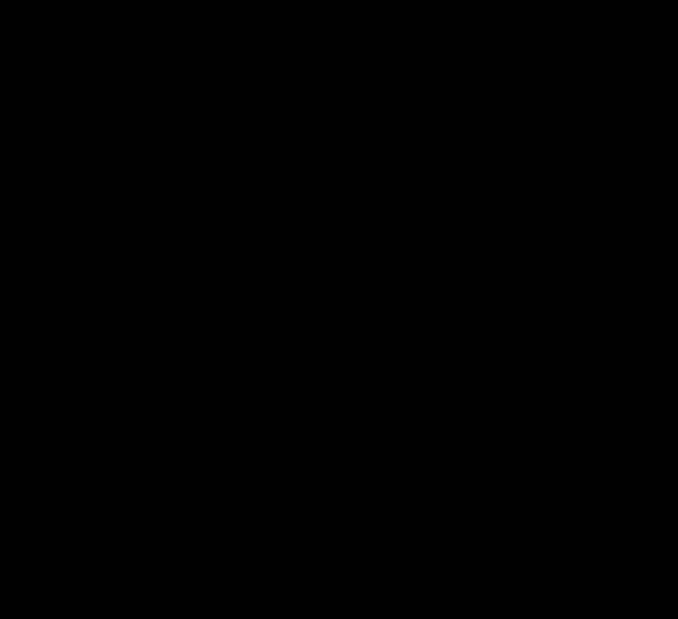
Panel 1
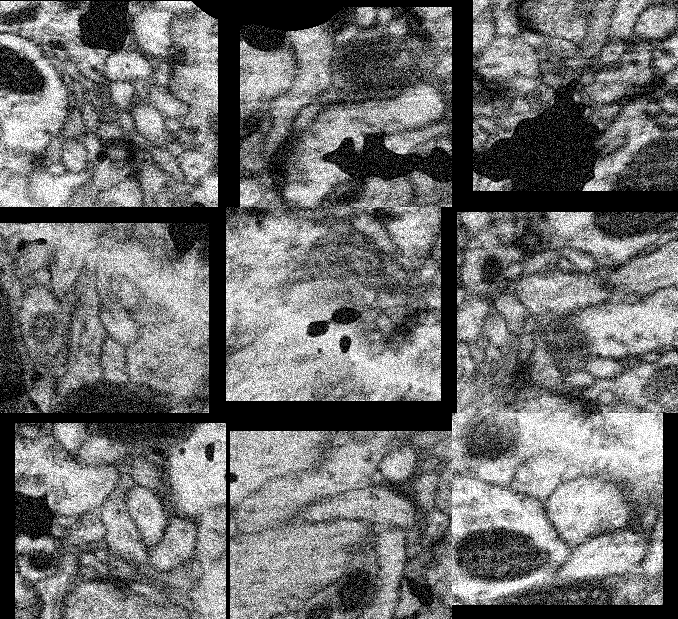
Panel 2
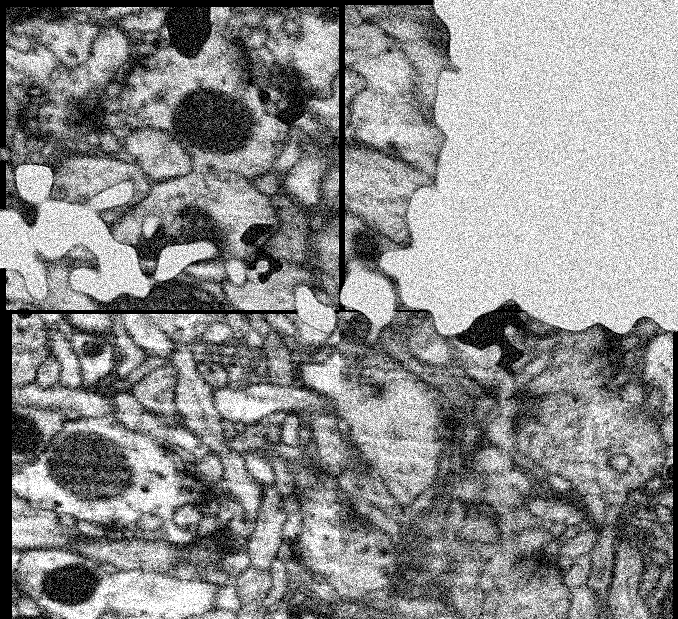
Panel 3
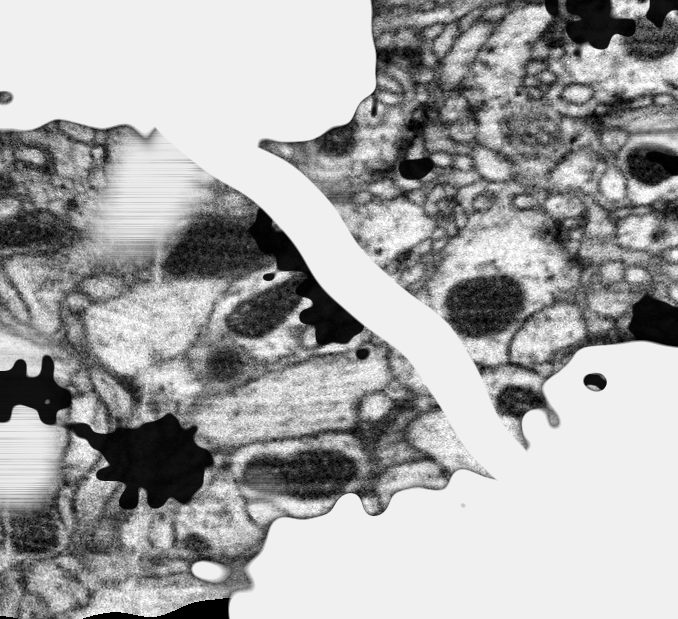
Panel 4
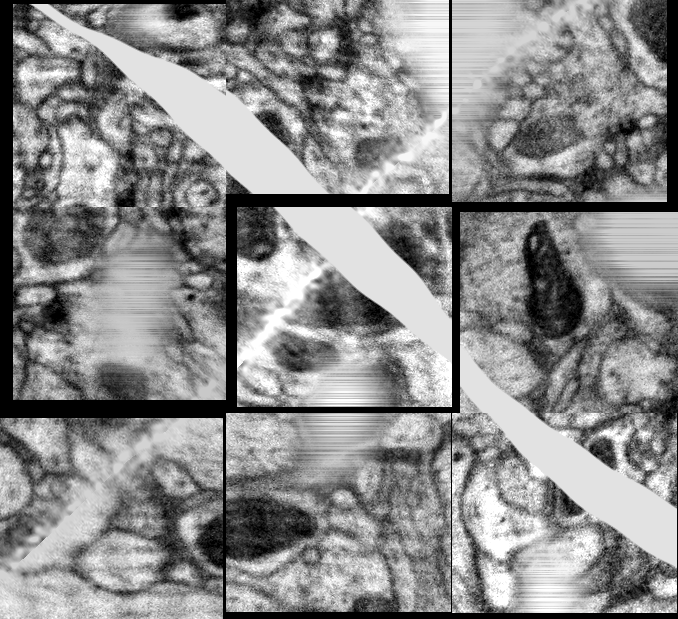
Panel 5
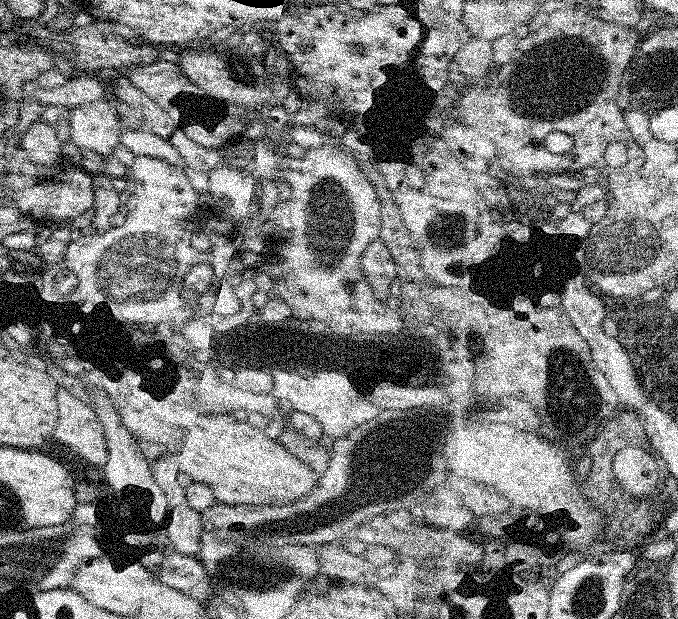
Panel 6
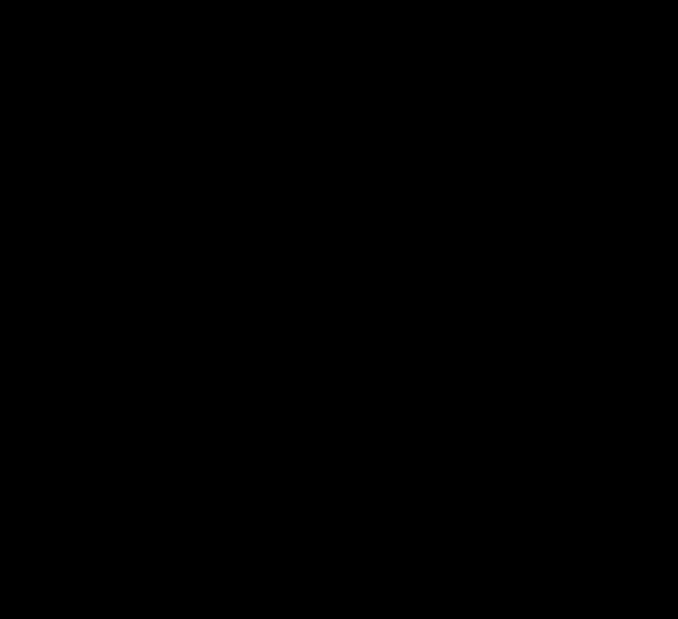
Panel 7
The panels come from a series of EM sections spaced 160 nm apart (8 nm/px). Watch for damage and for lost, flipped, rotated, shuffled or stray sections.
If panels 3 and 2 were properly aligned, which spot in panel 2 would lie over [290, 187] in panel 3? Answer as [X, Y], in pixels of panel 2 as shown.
[427, 537]

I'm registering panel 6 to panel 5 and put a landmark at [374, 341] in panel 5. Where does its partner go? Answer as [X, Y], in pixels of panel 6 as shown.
[410, 400]

